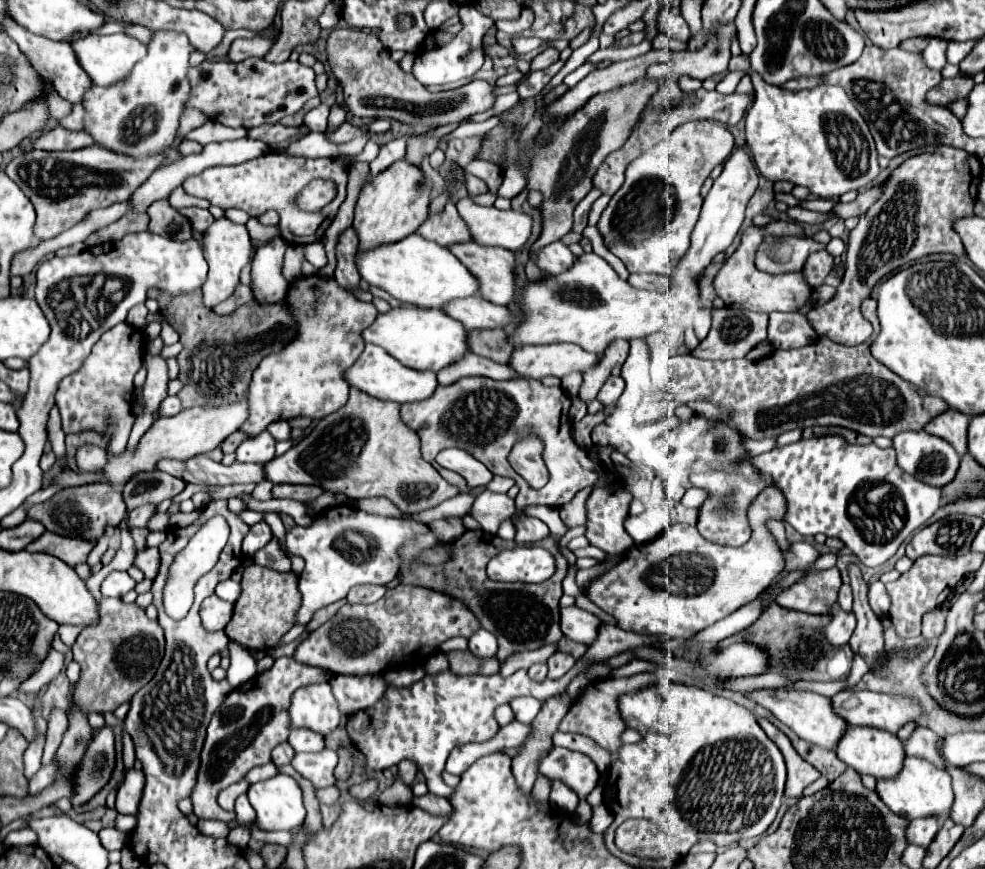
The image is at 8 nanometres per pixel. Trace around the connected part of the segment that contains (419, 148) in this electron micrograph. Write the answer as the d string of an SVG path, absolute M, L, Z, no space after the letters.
M414 135L408 139L408 151L406 159L414 165L420 165L422 155L430 155L438 147L440 137L426 137L426 135Z

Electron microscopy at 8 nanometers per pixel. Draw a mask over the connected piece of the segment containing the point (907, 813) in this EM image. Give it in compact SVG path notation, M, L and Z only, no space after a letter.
M910 755L904 757L902 773L898 773L898 777L876 779L876 793L892 813L906 819L918 819L928 815L948 817L954 801L950 775L944 769L938 769L934 763L920 757L910 757Z

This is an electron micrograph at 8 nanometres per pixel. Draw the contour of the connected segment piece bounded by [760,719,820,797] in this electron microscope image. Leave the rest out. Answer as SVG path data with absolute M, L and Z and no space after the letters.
M760 719L760 721L762 721L760 727L764 729L764 733L782 751L786 767L788 767L788 779L786 779L786 791L784 791L784 795L786 797L802 797L802 791L820 777L818 769L814 769L810 763L802 761L802 757L798 757L798 753L794 753L794 747L790 745L790 739L778 727L774 727L766 719Z

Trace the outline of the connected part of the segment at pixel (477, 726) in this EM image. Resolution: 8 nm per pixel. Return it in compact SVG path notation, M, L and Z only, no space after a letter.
M580 657L566 677L544 679L536 683L526 671L516 671L514 675L502 679L500 675L454 675L452 671L442 671L438 675L426 675L408 687L388 687L386 693L372 709L360 709L346 717L346 733L350 743L366 757L366 767L372 771L384 771L410 759L418 771L424 773L430 793L438 797L448 797L454 789L442 781L444 763L456 745L488 741L500 729L494 719L494 709L508 703L510 697L532 695L540 701L562 693L566 685L584 669L588 661Z

